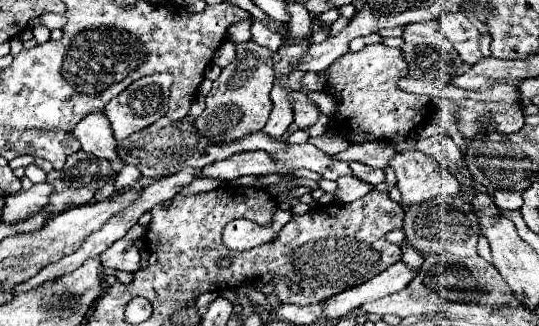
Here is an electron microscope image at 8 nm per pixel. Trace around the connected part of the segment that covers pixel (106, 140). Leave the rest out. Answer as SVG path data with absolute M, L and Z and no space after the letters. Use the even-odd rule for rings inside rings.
M90 113L72 129L72 135L80 135L80 145L84 153L92 153L98 159L112 161L112 169L119 173L124 163L116 157L116 139L104 113Z

